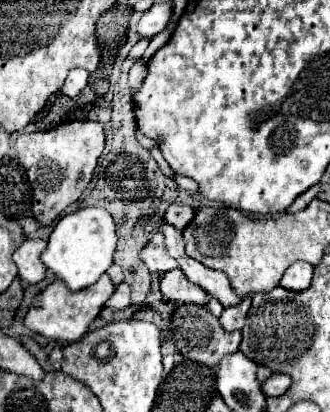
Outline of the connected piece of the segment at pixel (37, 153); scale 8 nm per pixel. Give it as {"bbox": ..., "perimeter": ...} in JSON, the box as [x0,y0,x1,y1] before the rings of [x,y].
{"bbox":[16,121,104,227],"perimeter":[[[70,121],[48,131],[20,135],[16,139],[16,159],[26,169],[32,185],[32,213],[42,227],[50,225],[64,213],[68,205],[80,199],[86,185],[92,181],[98,157],[104,151],[104,143],[104,129],[96,121]]]}

